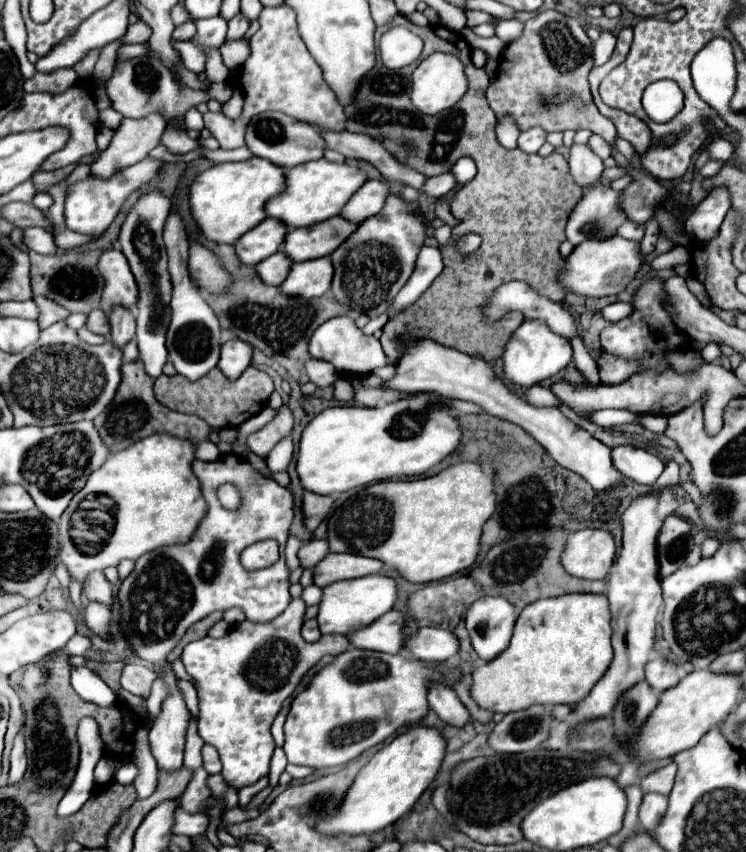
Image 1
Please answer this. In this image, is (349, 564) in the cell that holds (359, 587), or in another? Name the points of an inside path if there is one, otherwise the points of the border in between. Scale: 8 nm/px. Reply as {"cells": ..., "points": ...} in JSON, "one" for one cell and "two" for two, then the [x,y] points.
{"cells":"two","points":[[322,589],[324,586],[334,582],[383,572]]}

